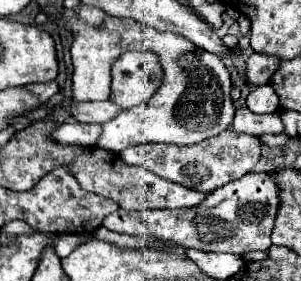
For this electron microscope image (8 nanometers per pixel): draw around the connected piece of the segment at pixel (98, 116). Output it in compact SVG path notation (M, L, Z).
M111 100L105 102L83 102L83 104L73 104L69 106L69 112L79 120L79 122L95 122L95 124L105 124L113 120L119 112L123 112L121 106L113 104Z

